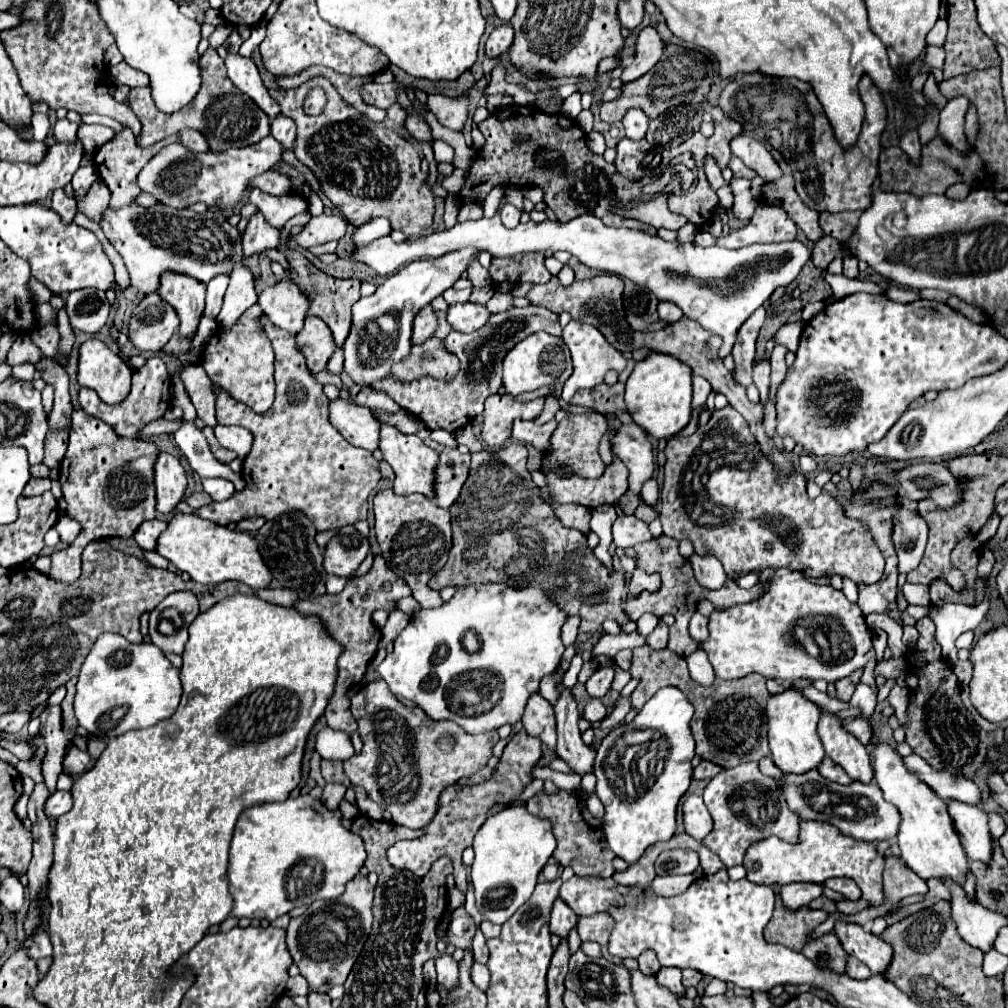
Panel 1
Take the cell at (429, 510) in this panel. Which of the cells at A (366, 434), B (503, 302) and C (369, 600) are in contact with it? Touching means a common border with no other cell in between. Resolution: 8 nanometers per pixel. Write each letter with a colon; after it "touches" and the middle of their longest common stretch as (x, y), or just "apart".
A: apart
B: apart
C: touches (395, 574)

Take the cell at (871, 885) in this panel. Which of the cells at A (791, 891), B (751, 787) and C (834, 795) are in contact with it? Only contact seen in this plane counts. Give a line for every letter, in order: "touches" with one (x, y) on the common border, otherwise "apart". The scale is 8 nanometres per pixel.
A: touches (802, 882)
B: touches (776, 838)
C: touches (839, 830)

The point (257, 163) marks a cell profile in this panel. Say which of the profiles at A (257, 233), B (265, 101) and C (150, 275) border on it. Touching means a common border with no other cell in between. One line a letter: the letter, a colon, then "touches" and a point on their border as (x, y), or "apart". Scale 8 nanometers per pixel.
A: apart
B: apart
C: touches (172, 207)

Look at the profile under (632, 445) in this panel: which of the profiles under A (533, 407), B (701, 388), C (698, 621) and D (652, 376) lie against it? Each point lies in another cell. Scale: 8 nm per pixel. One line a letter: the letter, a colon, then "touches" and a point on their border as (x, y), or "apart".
A: apart
B: apart
C: apart
D: touches (641, 429)

